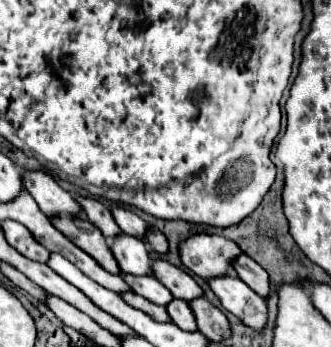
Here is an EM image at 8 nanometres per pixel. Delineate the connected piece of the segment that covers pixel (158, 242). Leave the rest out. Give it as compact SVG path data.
M151 227L149 231L147 231L147 235L145 235L145 241L157 251L157 253L167 253L167 239L165 239L165 235L159 231L159 229L155 229L155 227Z

